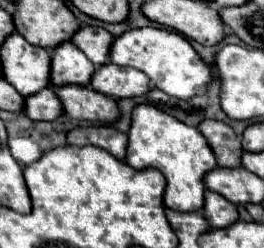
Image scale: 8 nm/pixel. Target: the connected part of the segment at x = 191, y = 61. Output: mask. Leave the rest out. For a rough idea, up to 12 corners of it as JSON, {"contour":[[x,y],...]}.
{"contour":[[143,27],[113,41],[109,61],[143,71],[181,101],[213,81],[183,35]]}

